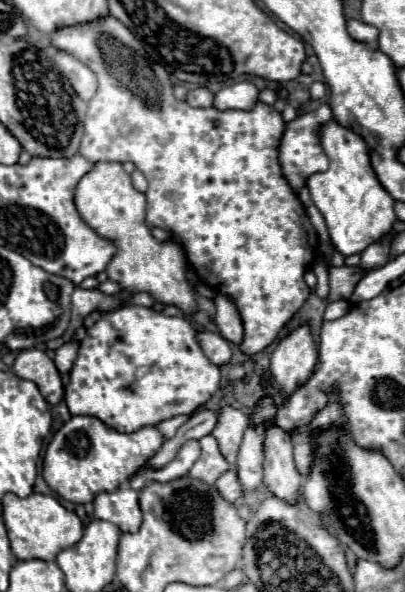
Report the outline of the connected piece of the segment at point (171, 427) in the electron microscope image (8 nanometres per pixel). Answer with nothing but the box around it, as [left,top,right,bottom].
[158,416,188,438]

